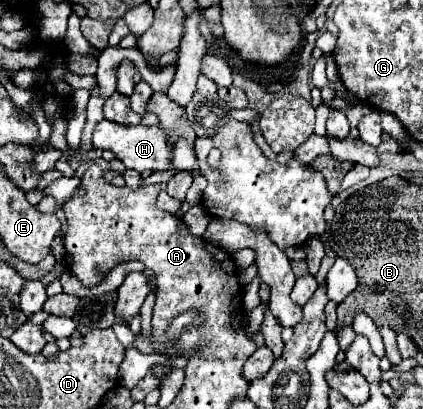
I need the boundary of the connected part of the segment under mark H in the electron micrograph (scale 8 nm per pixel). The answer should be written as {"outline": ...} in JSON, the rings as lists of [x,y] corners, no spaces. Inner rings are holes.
{"outline":[[[100,120],[96,126],[94,126],[94,136],[92,136],[92,144],[94,148],[100,148],[100,150],[112,150],[116,154],[118,160],[124,162],[126,168],[132,168],[132,170],[146,170],[146,172],[162,172],[162,170],[168,170],[172,164],[170,164],[170,158],[172,158],[172,152],[168,148],[168,134],[160,128],[160,126],[152,126],[152,128],[146,128],[146,126],[132,126],[132,128],[124,128],[122,124],[112,124],[108,120]]]}

